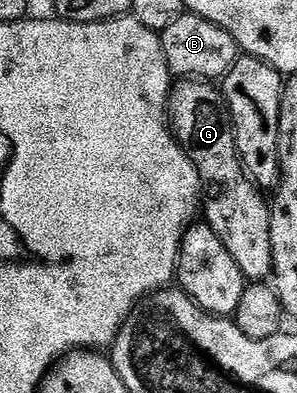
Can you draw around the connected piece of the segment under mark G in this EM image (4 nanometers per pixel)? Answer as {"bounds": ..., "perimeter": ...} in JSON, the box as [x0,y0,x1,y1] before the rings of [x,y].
{"bounds":[168,79,273,281],"perimeter":[[[181,79],[172,84],[169,93],[168,117],[171,130],[177,137],[177,142],[191,157],[195,169],[199,173],[203,184],[203,219],[215,229],[219,241],[227,245],[227,253],[235,257],[235,265],[244,273],[246,280],[265,281],[273,273],[273,250],[271,249],[271,207],[263,196],[257,195],[258,188],[253,179],[246,174],[245,166],[241,162],[241,155],[237,151],[236,133],[234,131],[233,115],[229,110],[226,97],[217,91],[212,82],[203,79]]]}

